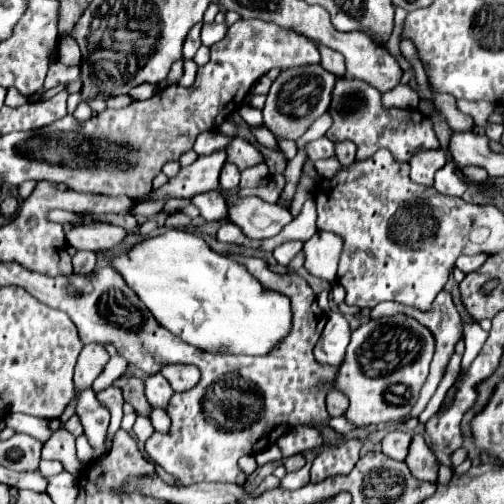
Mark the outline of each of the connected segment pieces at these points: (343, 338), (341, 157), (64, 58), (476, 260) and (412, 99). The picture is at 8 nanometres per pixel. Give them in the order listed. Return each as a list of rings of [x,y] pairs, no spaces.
[[[332,313],[318,345],[314,347],[314,355],[316,355],[318,363],[340,365],[346,355],[350,335],[352,335],[352,329],[350,329],[350,323],[346,321],[346,317],[342,313]]]
[[[350,141],[336,143],[336,157],[342,165],[352,165],[356,161],[356,145]]]
[[[62,37],[60,39],[60,47],[58,47],[58,59],[66,65],[74,65],[80,63],[80,51],[78,51],[78,43],[74,43],[74,39],[70,37]]]
[[[482,253],[482,255],[460,255],[456,261],[456,267],[462,269],[464,273],[470,273],[470,271],[476,271],[486,259],[488,259],[486,253]]]
[[[398,85],[392,91],[382,95],[384,107],[402,107],[402,109],[416,109],[418,107],[418,93],[410,85]]]

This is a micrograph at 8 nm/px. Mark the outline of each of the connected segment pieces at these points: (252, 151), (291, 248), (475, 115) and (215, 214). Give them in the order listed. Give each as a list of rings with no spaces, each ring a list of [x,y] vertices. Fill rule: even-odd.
[[[234,137],[234,139],[228,143],[226,153],[228,153],[228,161],[234,163],[234,165],[238,165],[240,171],[246,169],[246,167],[250,167],[250,165],[256,165],[256,163],[264,161],[262,153],[260,153],[254,145],[250,145],[248,141],[244,141],[244,139],[240,139],[240,137]]]
[[[288,241],[288,243],[284,243],[284,245],[280,245],[276,251],[274,251],[274,257],[276,257],[276,261],[280,263],[280,265],[288,265],[294,257],[296,257],[296,253],[302,249],[302,241]]]
[[[458,101],[458,109],[462,113],[466,113],[466,115],[470,115],[474,119],[474,123],[484,127],[488,123],[488,117],[494,113],[496,105],[488,103],[488,101],[476,101],[476,103],[472,103],[472,101]]]
[[[208,191],[208,193],[200,193],[194,195],[192,205],[198,207],[200,217],[204,217],[206,221],[222,221],[226,217],[226,203],[222,203],[222,193],[220,191]]]

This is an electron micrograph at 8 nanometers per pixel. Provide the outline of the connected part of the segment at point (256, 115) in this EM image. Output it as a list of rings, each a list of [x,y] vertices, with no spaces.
[[[244,105],[238,113],[240,113],[240,117],[242,117],[248,125],[260,125],[260,123],[262,123],[262,113],[260,113],[260,109],[254,109],[254,107],[250,107],[250,105]]]

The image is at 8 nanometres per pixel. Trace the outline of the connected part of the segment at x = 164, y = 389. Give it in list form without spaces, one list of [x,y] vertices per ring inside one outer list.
[[[152,375],[152,377],[144,377],[144,385],[146,385],[146,397],[150,401],[152,407],[160,407],[160,409],[168,409],[168,403],[174,395],[170,383],[166,383],[166,379],[162,379],[162,375]]]

